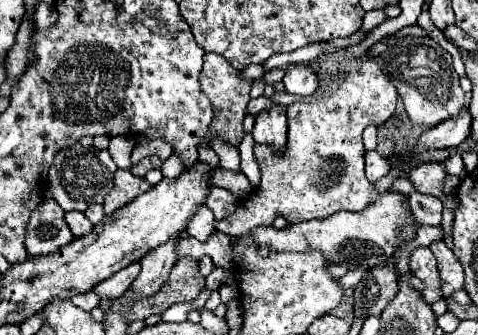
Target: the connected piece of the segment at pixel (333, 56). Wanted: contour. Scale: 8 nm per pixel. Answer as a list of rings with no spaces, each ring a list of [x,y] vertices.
[[[335,49],[325,51],[319,59],[323,61],[319,83],[323,85],[331,75],[339,75],[337,87],[327,99],[317,103],[293,103],[287,107],[289,141],[283,153],[255,145],[261,183],[253,191],[253,197],[245,197],[243,205],[239,205],[233,215],[215,223],[217,231],[223,231],[233,239],[251,239],[251,229],[271,225],[277,215],[285,217],[287,223],[299,223],[323,219],[339,211],[359,213],[379,199],[381,193],[363,171],[365,149],[361,133],[369,125],[383,125],[395,113],[397,91],[381,73],[375,57],[361,55],[343,59],[341,49]]]

